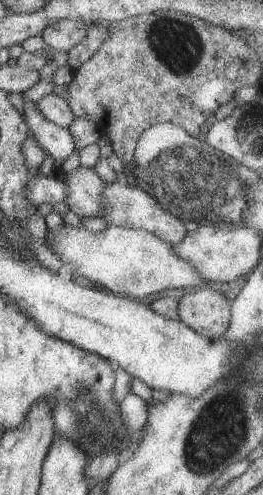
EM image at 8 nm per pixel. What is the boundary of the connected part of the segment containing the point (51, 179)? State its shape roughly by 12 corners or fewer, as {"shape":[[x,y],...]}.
{"shape":[[37,176],[22,195],[36,206],[64,202],[67,185]]}

